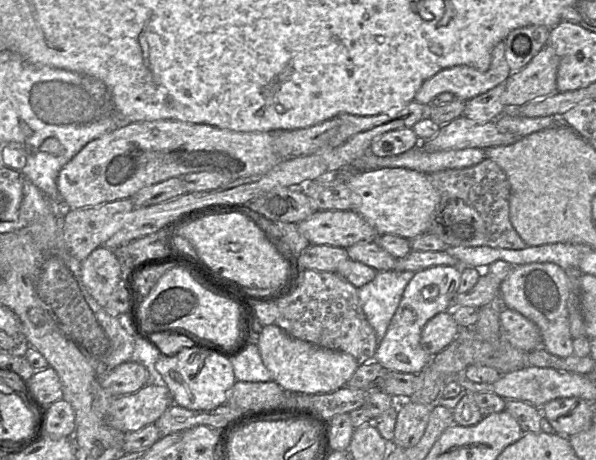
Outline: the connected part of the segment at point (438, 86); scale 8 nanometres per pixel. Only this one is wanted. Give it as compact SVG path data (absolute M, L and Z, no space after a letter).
M500 41L492 50L491 63L486 71L468 65L442 69L423 82L414 101L430 104L440 93L450 92L455 98L467 101L503 83L511 74L505 58L505 42Z

